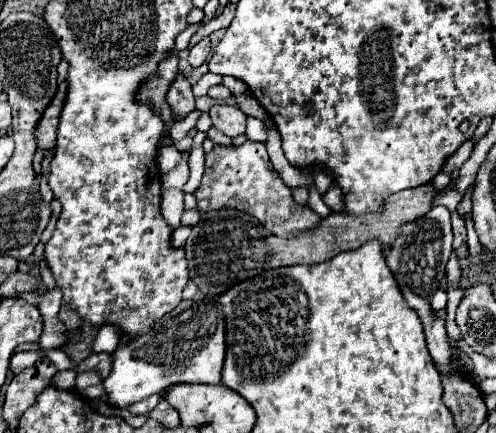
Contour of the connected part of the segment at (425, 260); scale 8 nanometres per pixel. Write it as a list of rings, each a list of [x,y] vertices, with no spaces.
[[[435,206],[427,216],[419,218],[417,222],[405,224],[401,228],[401,234],[395,240],[393,248],[389,248],[385,254],[387,266],[395,274],[407,304],[419,314],[419,318],[423,322],[429,354],[431,354],[431,358],[433,358],[433,362],[441,374],[453,372],[451,370],[451,344],[447,340],[445,322],[441,318],[433,316],[433,310],[429,306],[429,298],[439,288],[439,282],[445,276],[445,264],[447,264],[449,254],[451,254],[453,236],[451,236],[451,220],[449,218],[451,216],[449,216],[449,210],[445,206]]]

